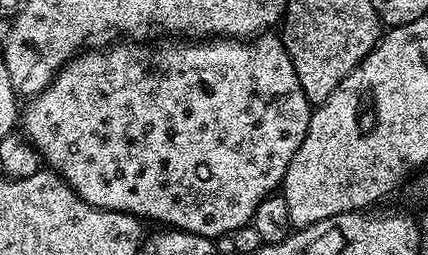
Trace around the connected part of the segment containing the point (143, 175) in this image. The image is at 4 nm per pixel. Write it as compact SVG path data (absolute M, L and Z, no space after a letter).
M268 31L263 35L253 36L251 39L233 39L230 36L221 36L219 39L204 39L201 45L112 45L109 49L92 49L85 48L83 51L75 54L71 61L68 61L60 68L56 78L50 82L42 92L37 93L35 97L27 102L28 105L23 106L22 112L19 114L18 121L23 127L23 136L29 143L40 153L40 160L51 172L57 173L83 201L90 203L99 209L109 209L115 213L131 213L132 216L148 221L161 221L161 226L181 229L184 233L193 233L199 237L207 237L209 239L220 239L220 236L231 235L236 229L242 228L253 220L258 205L262 203L262 199L273 196L283 186L284 176L290 167L290 159L294 159L294 155L298 151L298 147L302 147L302 139L306 139L306 131L310 127L310 119L312 118L312 110L314 108L311 101L306 99L306 91L302 91L302 83L298 83L298 71L294 71L294 63L290 59L290 55L286 51L283 40L279 36L274 35L275 32Z

